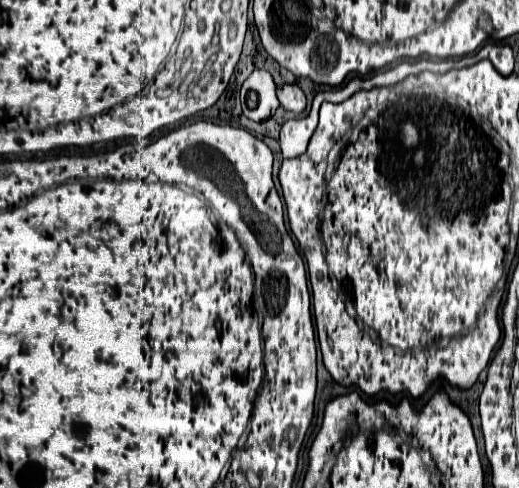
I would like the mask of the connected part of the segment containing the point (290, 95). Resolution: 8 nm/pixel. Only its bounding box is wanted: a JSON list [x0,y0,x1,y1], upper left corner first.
[278,85,306,115]

